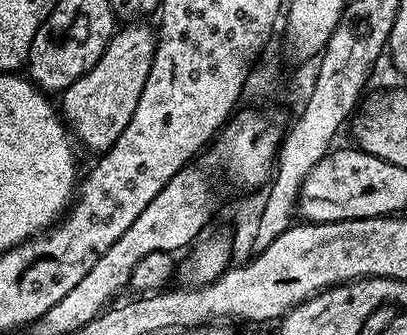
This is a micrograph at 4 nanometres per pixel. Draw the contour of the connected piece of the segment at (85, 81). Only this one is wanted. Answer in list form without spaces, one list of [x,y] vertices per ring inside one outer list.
[[[131,22],[120,27],[112,36],[101,58],[77,82],[73,82],[61,93],[63,108],[61,104],[61,115],[74,139],[80,145],[84,144],[94,154],[107,152],[117,138],[121,138],[121,130],[129,126],[129,118],[133,118],[133,110],[137,110],[137,102],[141,102],[141,90],[145,90],[145,82],[149,79],[149,66],[153,66],[153,54],[155,53],[155,41],[157,32],[147,22]]]

